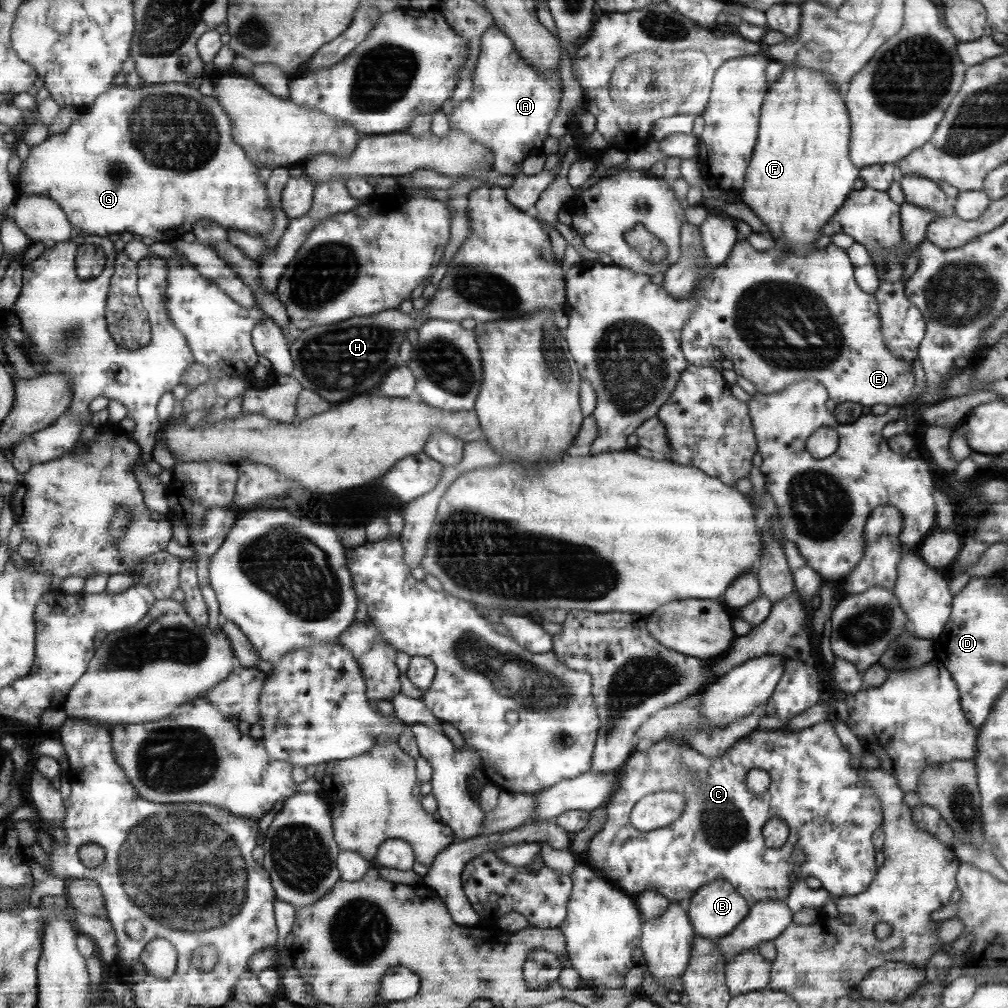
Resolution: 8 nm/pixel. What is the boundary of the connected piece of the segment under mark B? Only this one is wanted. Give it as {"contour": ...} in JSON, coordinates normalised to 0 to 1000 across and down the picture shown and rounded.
{"contour":[[[718,872],[709,873],[692,881],[681,899],[688,925],[707,934],[723,928],[740,911],[746,900],[727,877]]]}

